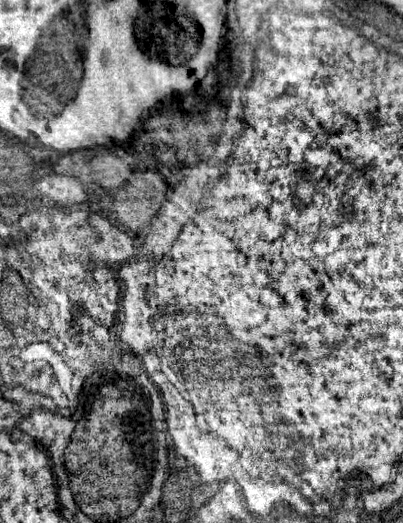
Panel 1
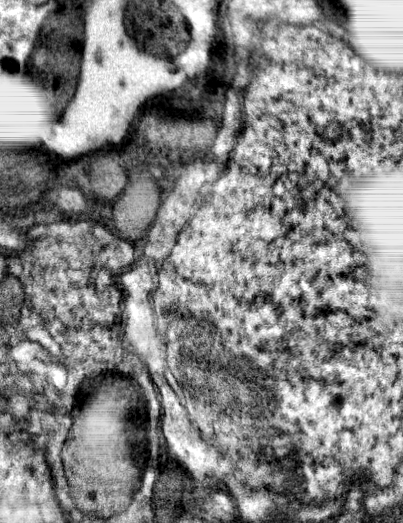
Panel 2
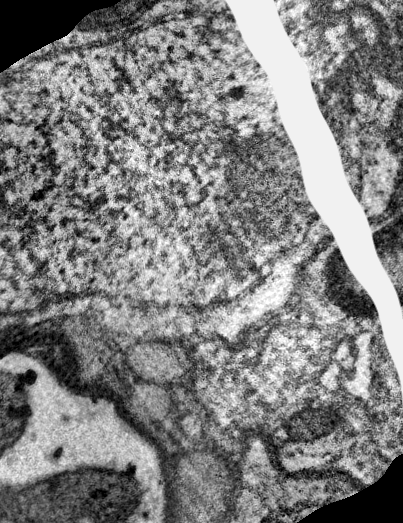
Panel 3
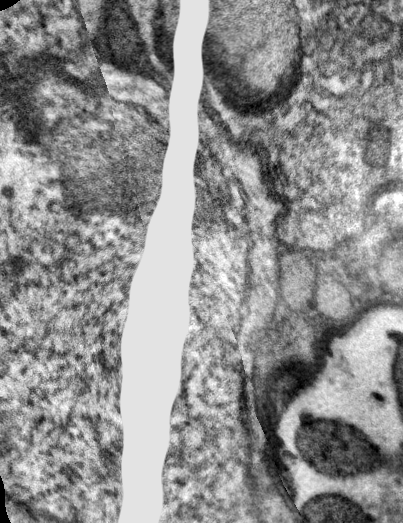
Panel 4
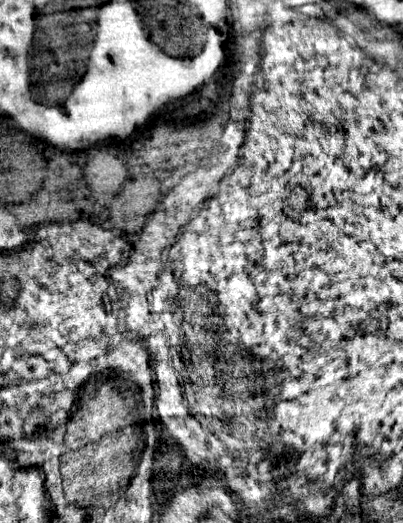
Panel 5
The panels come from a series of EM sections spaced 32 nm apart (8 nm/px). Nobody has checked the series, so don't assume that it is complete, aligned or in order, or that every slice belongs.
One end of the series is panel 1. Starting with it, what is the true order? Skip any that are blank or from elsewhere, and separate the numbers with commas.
1, 2, 3, 4, 5

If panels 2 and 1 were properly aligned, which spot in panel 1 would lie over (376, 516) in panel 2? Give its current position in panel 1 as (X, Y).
(374, 511)

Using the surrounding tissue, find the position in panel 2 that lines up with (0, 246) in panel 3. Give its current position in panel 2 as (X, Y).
(319, 100)

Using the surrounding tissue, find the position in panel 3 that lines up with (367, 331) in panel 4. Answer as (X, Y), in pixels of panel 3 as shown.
(128, 440)

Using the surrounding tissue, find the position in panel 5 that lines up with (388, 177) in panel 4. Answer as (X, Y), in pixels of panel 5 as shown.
(2, 260)

